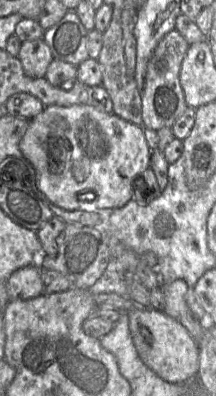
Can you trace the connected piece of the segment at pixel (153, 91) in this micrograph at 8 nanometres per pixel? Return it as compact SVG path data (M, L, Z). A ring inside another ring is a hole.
M176 29L168 32L156 46L147 64L145 84L141 91L144 128L155 131L163 127L171 128L188 107L180 83L180 71L189 46L187 40Z

